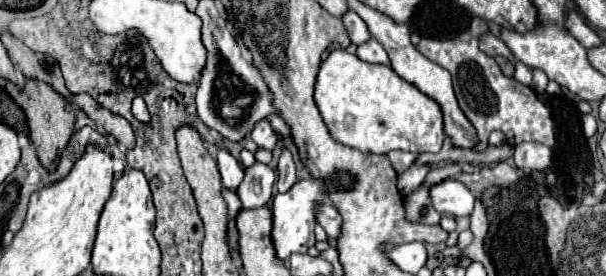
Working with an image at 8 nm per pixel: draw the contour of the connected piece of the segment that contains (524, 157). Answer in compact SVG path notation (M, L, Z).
M518 143L514 147L514 163L518 169L526 171L544 171L550 167L552 149L542 143Z

